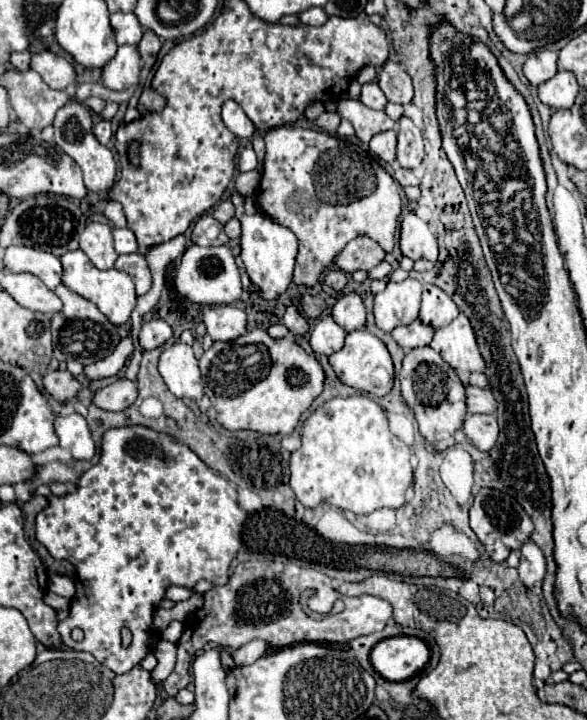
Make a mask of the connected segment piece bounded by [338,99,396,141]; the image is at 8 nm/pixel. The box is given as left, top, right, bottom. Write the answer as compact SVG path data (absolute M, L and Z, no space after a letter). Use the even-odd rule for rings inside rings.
M340 101L338 103L338 113L340 117L348 119L354 125L356 137L360 141L370 141L376 133L396 129L396 121L392 121L384 111L368 109L360 101Z

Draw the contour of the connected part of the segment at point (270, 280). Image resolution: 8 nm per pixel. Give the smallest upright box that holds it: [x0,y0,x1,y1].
[238,213,298,299]

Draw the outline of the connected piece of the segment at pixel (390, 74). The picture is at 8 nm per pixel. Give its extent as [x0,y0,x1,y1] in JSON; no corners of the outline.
[378,61,412,105]

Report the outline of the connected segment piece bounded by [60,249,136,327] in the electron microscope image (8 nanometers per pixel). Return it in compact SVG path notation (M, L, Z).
M80 249L62 255L60 261L62 261L62 267L64 267L62 283L70 291L74 291L74 293L82 295L84 299L92 301L94 305L98 305L98 309L110 319L110 323L114 323L114 325L120 327L120 325L124 325L124 323L130 321L130 313L136 307L136 293L134 293L134 283L132 283L132 279L130 279L128 273L122 273L118 269L98 271Z

